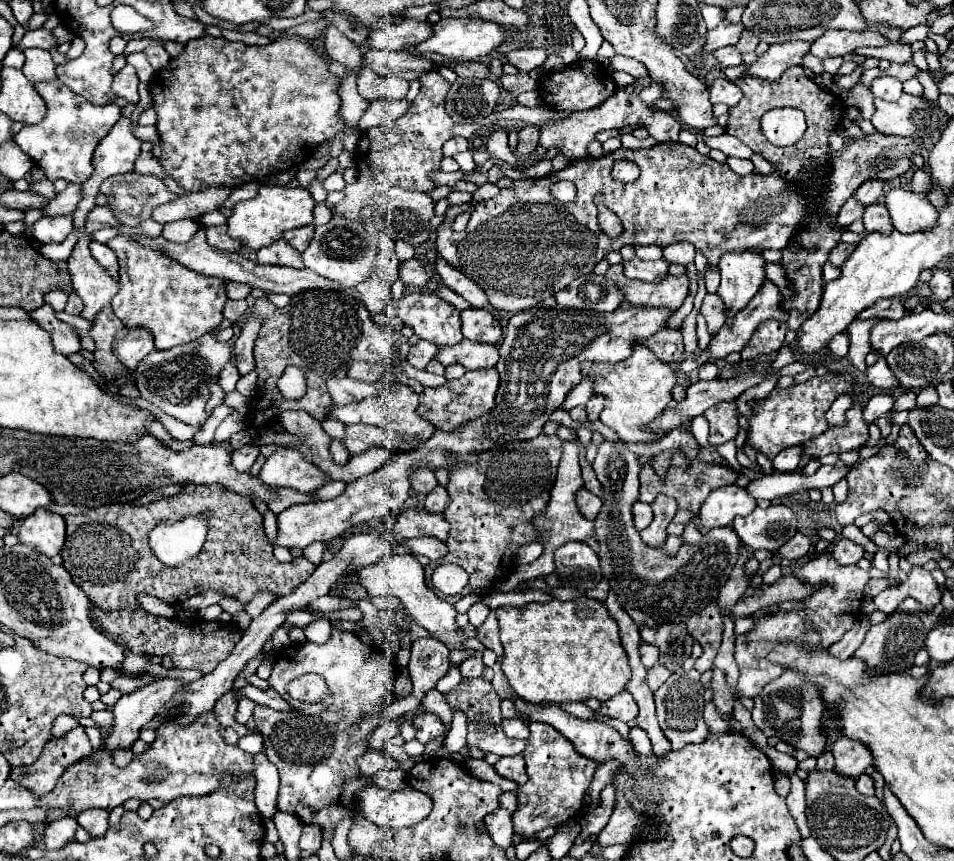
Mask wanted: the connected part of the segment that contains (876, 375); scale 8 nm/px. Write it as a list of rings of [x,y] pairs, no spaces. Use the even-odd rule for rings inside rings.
[[[879,352],[877,362],[875,362],[873,366],[869,366],[869,370],[867,370],[867,380],[869,380],[873,386],[881,388],[881,390],[891,390],[891,388],[897,388],[897,386],[899,386],[899,380],[893,378],[893,372],[891,372],[889,366],[887,366],[885,354],[881,354],[881,352]]]

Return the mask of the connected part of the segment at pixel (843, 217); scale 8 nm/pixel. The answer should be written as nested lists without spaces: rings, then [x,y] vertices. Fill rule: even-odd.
[[[851,196],[843,206],[841,206],[841,210],[839,210],[839,214],[837,214],[837,224],[839,226],[849,226],[853,220],[857,220],[857,218],[861,218],[861,212],[863,212],[865,208]]]

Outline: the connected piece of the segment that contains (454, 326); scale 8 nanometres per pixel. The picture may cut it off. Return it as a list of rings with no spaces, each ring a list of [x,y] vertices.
[[[421,290],[409,296],[403,294],[397,304],[397,316],[405,326],[411,326],[419,338],[437,346],[453,346],[463,340],[460,311],[443,302],[435,292]]]

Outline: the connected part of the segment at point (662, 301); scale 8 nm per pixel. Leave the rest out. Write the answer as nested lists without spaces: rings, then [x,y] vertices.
[[[621,264],[609,266],[607,274],[609,280],[617,282],[617,286],[621,286],[621,290],[625,290],[625,302],[635,304],[635,306],[653,306],[647,302],[655,302],[657,308],[665,306],[669,310],[677,310],[685,296],[689,294],[689,276],[671,276],[665,274],[653,282],[641,282],[641,280],[629,280],[625,278]]]

